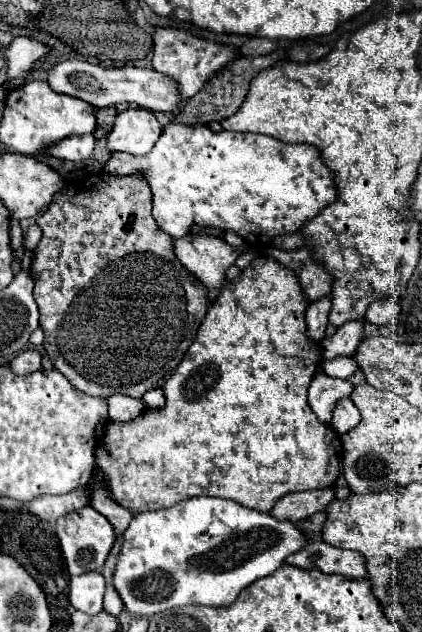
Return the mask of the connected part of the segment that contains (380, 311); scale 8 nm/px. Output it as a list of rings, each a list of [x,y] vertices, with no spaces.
[[[378,300],[378,302],[372,302],[370,304],[370,308],[366,310],[364,320],[370,322],[370,324],[376,324],[376,326],[384,326],[390,320],[394,320],[396,314],[398,314],[398,302]]]

